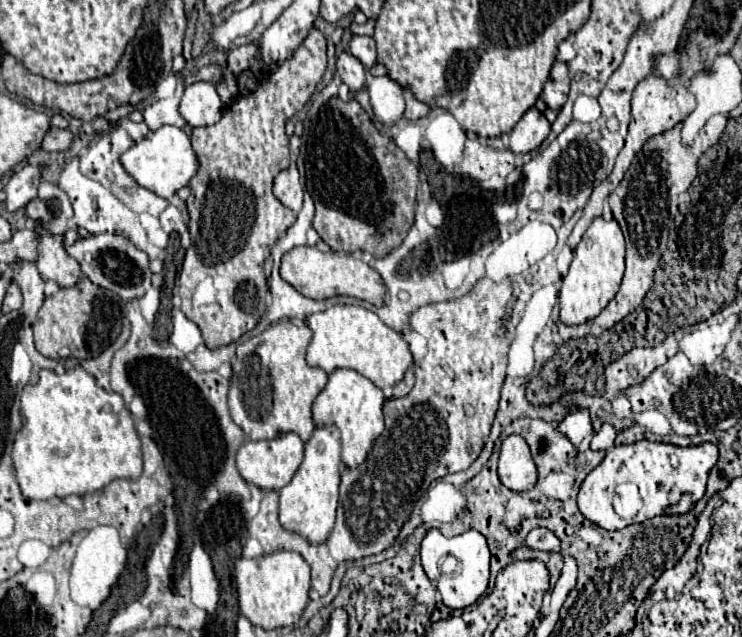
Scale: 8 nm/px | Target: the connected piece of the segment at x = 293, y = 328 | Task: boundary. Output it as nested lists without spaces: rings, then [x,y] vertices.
[[[276,323],[270,325],[266,331],[262,331],[256,337],[250,337],[248,341],[240,343],[236,347],[236,361],[232,363],[232,379],[230,379],[230,391],[228,391],[228,407],[230,415],[236,425],[242,427],[242,431],[252,439],[272,439],[280,433],[298,433],[302,441],[308,441],[314,429],[312,421],[312,403],[316,399],[316,393],[324,389],[328,375],[320,367],[310,367],[304,359],[308,341],[312,339],[312,331],[306,323]]]

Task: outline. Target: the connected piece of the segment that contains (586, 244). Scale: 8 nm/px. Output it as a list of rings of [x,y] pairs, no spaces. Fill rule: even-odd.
[[[596,217],[590,223],[582,241],[574,249],[574,259],[570,263],[568,273],[564,275],[562,289],[558,295],[562,323],[580,325],[596,317],[596,313],[600,313],[608,305],[608,301],[612,301],[624,275],[624,249],[624,235],[616,219],[604,221],[602,217]]]

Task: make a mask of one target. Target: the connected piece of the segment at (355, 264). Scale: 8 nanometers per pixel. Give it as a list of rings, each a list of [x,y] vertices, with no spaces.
[[[310,245],[294,247],[282,257],[280,277],[284,277],[284,281],[288,281],[296,291],[300,291],[312,299],[328,299],[334,295],[352,295],[352,297],[364,299],[368,303],[382,305],[384,295],[386,295],[386,287],[384,287],[380,273],[374,271],[362,259],[358,259],[350,253],[346,253],[346,255],[336,253],[336,251],[324,253],[318,247],[310,247]]]

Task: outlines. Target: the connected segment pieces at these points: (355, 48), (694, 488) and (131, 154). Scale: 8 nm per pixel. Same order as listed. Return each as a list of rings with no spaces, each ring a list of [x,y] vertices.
[[[354,35],[350,41],[350,53],[364,63],[366,69],[370,69],[376,63],[376,45],[374,39],[368,35]]]
[[[648,439],[636,441],[632,445],[616,445],[604,457],[604,461],[584,479],[580,487],[580,513],[602,529],[622,529],[632,523],[642,523],[680,499],[682,493],[690,493],[692,499],[702,499],[706,491],[706,479],[710,469],[718,461],[718,449],[714,443],[700,443],[690,447],[678,447],[670,443],[654,443]]]
[[[164,125],[158,131],[148,133],[142,141],[134,143],[126,153],[120,155],[120,163],[140,187],[156,193],[162,199],[170,199],[178,189],[188,185],[198,169],[190,137],[182,129],[172,125]]]

